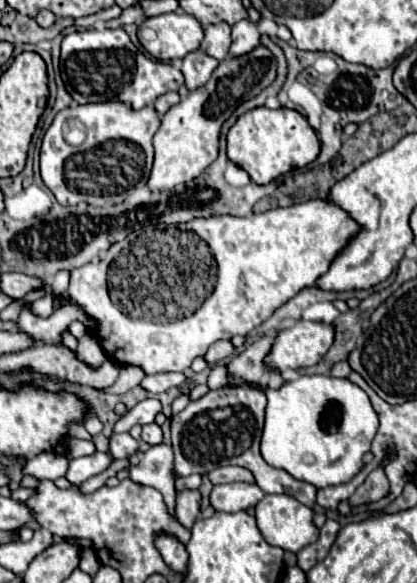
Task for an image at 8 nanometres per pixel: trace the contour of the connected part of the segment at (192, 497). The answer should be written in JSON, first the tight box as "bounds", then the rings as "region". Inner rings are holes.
{"bounds":[175,489,201,529],"region":[[[183,489],[175,495],[175,517],[177,521],[191,529],[197,515],[199,515],[199,503],[201,503],[201,495],[195,489]]]}

